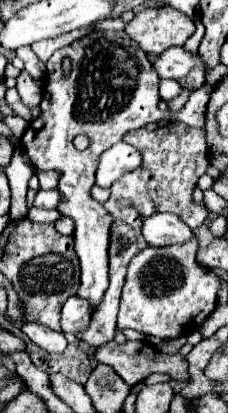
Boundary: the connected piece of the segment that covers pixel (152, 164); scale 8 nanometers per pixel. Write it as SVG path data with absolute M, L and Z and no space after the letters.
M167 122L155 132L149 132L145 128L133 130L123 140L141 152L143 164L137 170L125 174L121 180L117 180L111 186L111 198L105 204L109 214L115 218L111 228L111 248L109 248L111 284L103 296L103 302L93 314L95 318L89 324L89 328L85 328L83 332L75 332L75 338L79 342L85 342L93 348L107 344L115 336L115 320L119 312L119 298L121 298L121 288L125 284L127 264L137 252L147 248L147 242L141 236L143 220L155 212L171 212L177 214L191 230L195 230L209 216L205 206L197 206L191 200L199 176L203 176L209 166L209 148L205 144L205 132L201 128L191 128L183 122Z

